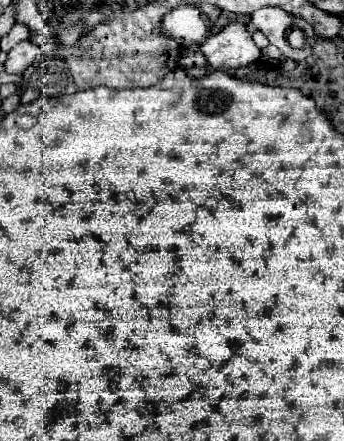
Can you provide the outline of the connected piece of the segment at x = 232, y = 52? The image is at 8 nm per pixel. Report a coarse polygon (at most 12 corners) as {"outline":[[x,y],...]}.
{"outline":[[228,23],[202,43],[212,69],[258,61],[250,29]]}

